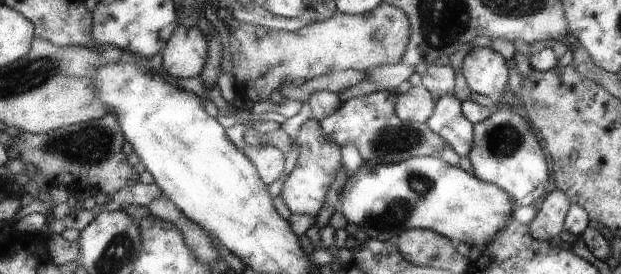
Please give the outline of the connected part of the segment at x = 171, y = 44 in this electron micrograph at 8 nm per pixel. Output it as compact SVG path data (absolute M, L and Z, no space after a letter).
M179 24L173 36L161 50L161 64L167 74L175 78L200 76L207 60L208 38L197 26Z

